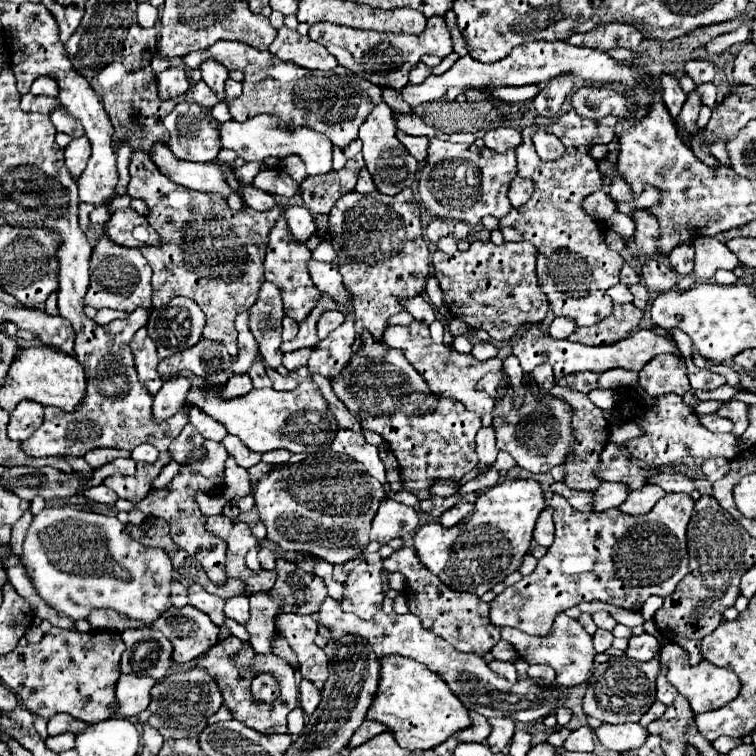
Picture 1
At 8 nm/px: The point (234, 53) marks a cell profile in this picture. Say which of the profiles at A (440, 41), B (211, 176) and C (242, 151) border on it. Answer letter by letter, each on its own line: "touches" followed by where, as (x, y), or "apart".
A: touches (360, 75)
B: apart
C: touches (286, 127)

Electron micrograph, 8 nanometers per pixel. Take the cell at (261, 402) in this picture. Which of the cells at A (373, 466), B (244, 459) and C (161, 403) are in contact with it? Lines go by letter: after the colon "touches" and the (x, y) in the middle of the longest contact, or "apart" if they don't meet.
A: touches (332, 440)
B: touches (244, 443)
C: touches (182, 378)

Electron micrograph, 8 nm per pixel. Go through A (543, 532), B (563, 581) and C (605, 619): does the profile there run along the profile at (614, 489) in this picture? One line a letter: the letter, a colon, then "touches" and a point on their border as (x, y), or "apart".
A: apart
B: touches (606, 510)
C: apart

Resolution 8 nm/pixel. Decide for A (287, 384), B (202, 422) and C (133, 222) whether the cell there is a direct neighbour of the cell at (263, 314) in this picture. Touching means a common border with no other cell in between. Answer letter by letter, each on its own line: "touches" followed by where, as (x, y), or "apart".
A: touches (270, 367)
B: apart
C: apart

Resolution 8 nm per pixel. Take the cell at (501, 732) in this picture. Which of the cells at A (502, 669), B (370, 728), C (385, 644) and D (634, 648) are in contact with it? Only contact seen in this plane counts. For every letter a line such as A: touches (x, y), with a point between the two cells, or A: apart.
A: apart
B: apart
C: touches (502, 716)
D: apart

